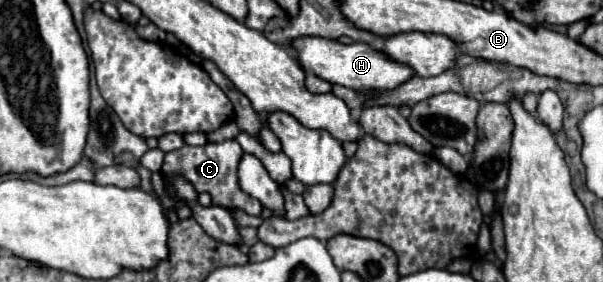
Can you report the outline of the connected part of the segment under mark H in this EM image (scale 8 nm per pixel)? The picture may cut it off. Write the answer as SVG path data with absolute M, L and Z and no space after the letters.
M301 37L293 43L293 51L297 53L297 59L305 71L313 71L317 77L333 83L351 87L355 91L393 91L395 87L407 83L415 75L413 67L393 61L383 51L375 49L373 45L365 43L351 43L343 45L337 41L327 41L319 37Z

